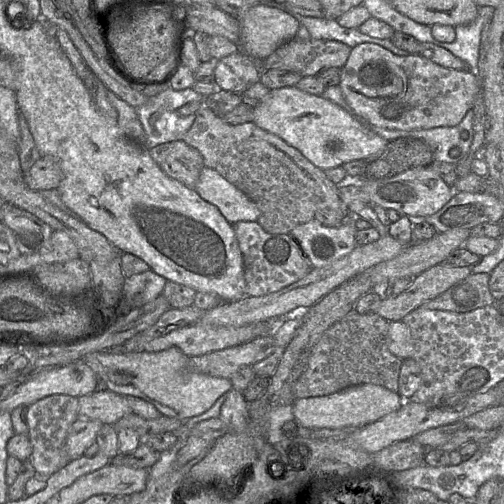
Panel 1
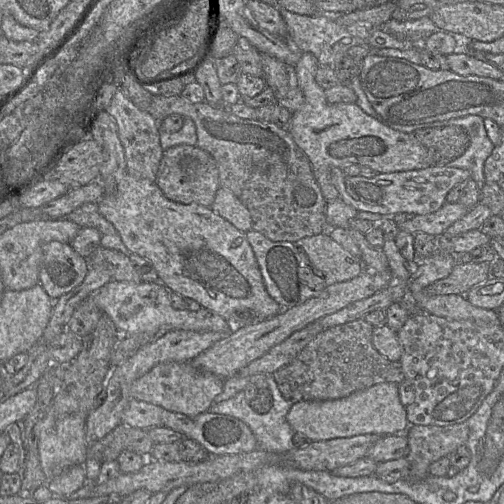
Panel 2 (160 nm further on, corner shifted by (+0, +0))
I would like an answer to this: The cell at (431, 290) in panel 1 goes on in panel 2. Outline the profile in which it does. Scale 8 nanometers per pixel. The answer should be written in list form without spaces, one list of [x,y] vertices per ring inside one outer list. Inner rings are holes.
[[[489,262],[456,264],[450,275],[424,289],[431,295],[462,295],[491,276]]]

